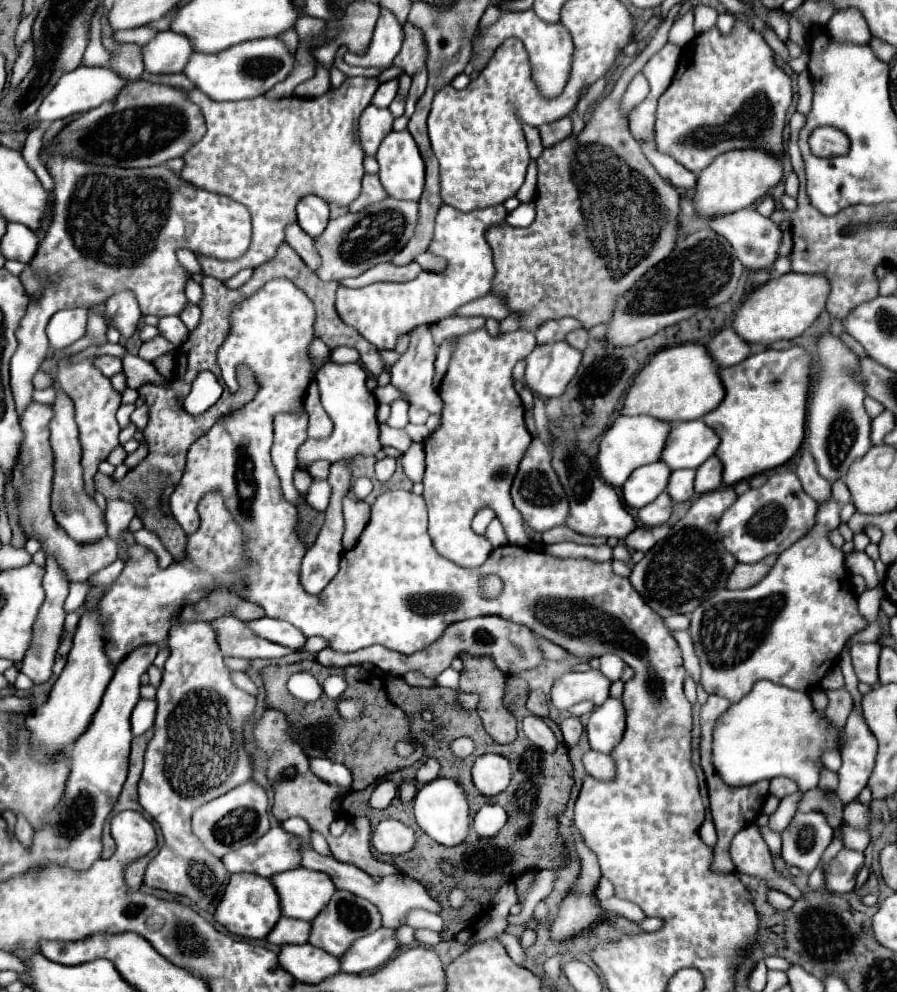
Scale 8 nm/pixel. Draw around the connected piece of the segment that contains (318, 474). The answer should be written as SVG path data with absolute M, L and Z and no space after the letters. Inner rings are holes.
M315 461L311 465L305 465L303 469L309 471L313 479L327 479L329 477L329 465L331 463L327 463L327 461Z

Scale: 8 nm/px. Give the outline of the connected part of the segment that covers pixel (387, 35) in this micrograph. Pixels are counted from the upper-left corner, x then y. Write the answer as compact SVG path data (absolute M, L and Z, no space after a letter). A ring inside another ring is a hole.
M381 9L379 19L373 29L371 43L363 57L351 57L351 53L345 53L345 63L359 65L359 67L391 67L393 57L399 53L403 43L403 27L397 21L397 17L389 9Z

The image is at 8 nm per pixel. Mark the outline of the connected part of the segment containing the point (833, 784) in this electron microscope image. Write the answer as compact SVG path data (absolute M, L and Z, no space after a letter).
M823 769L823 773L821 773L821 781L819 781L819 787L825 789L825 791L835 791L835 789L837 789L837 773Z

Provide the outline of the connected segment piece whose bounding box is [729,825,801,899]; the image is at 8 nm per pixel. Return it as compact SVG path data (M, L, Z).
M755 825L741 829L733 837L729 853L731 853L731 861L735 863L737 873L761 877L771 885L771 889L779 889L779 891L791 895L793 899L799 899L799 895L801 895L799 889L789 879L775 873L775 869L771 865L769 847L765 845L765 841Z

